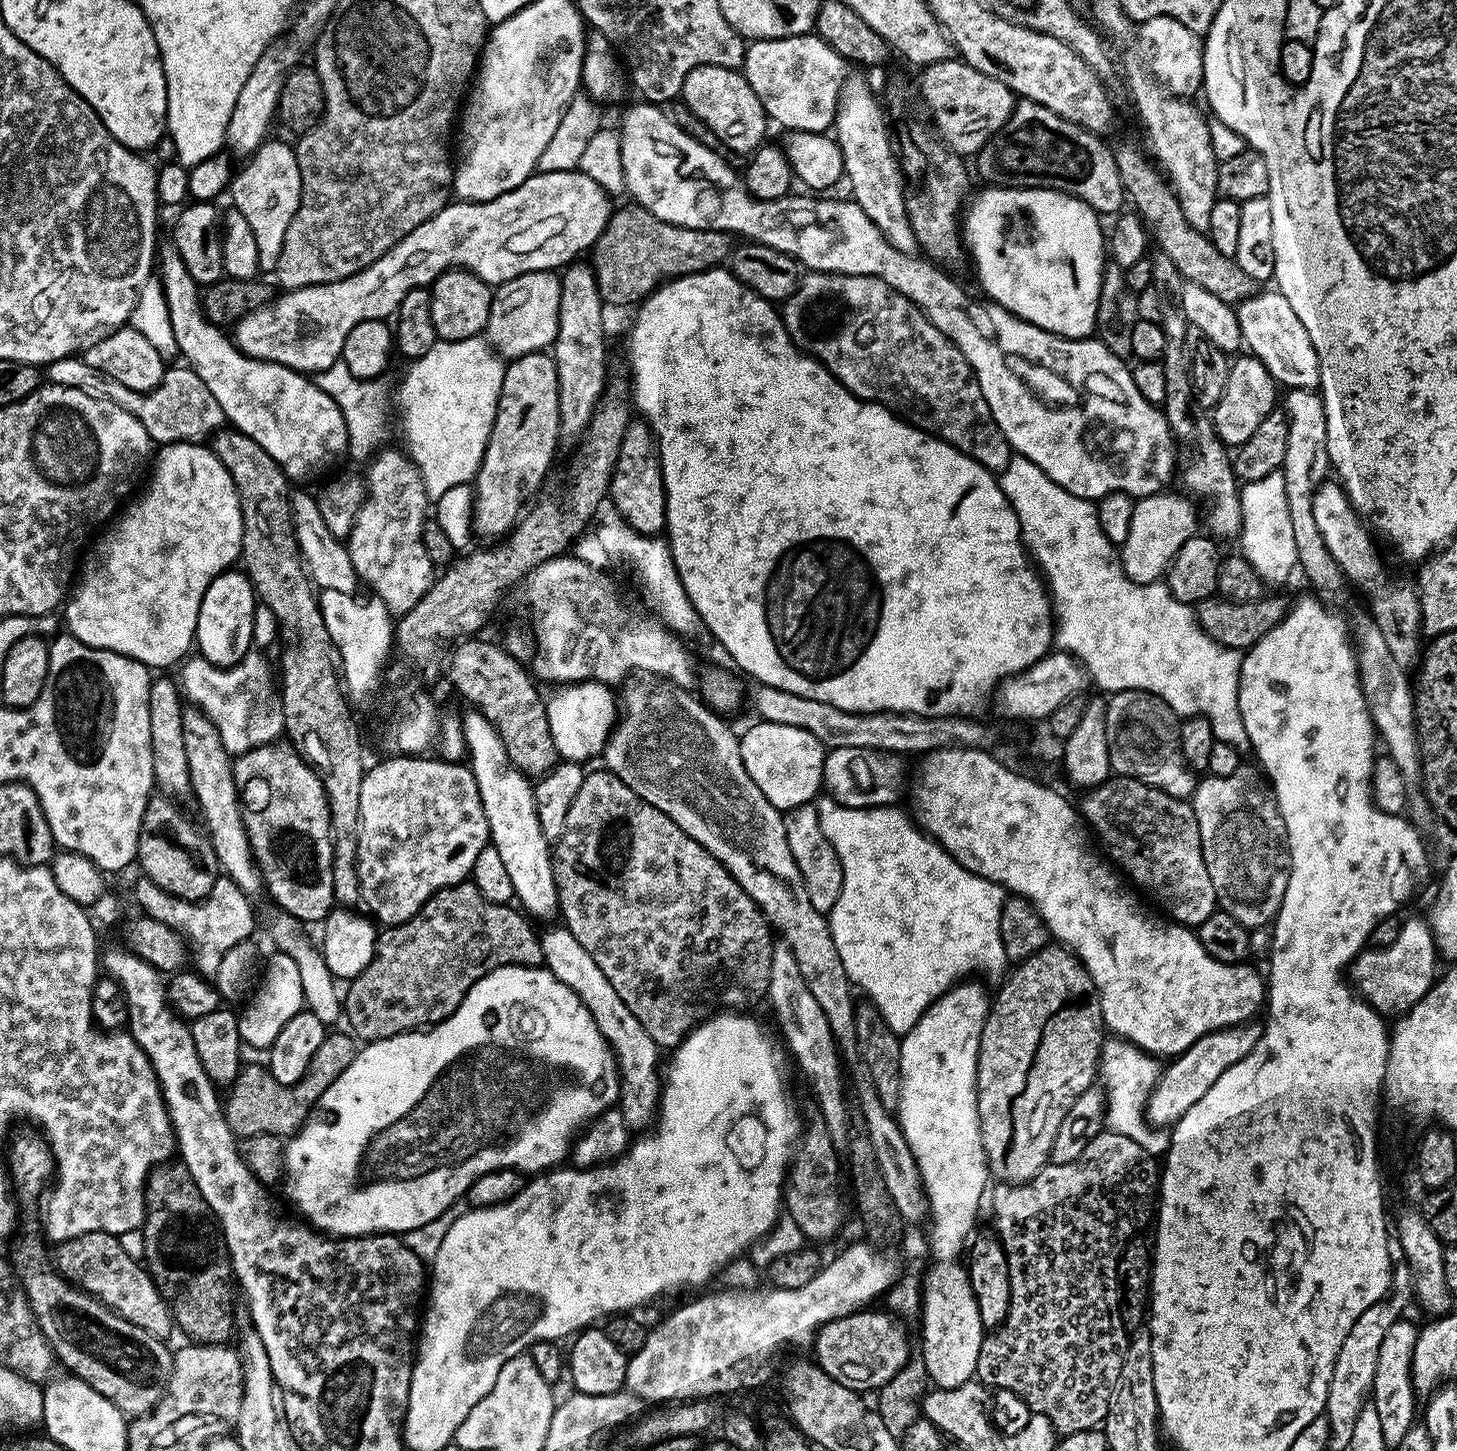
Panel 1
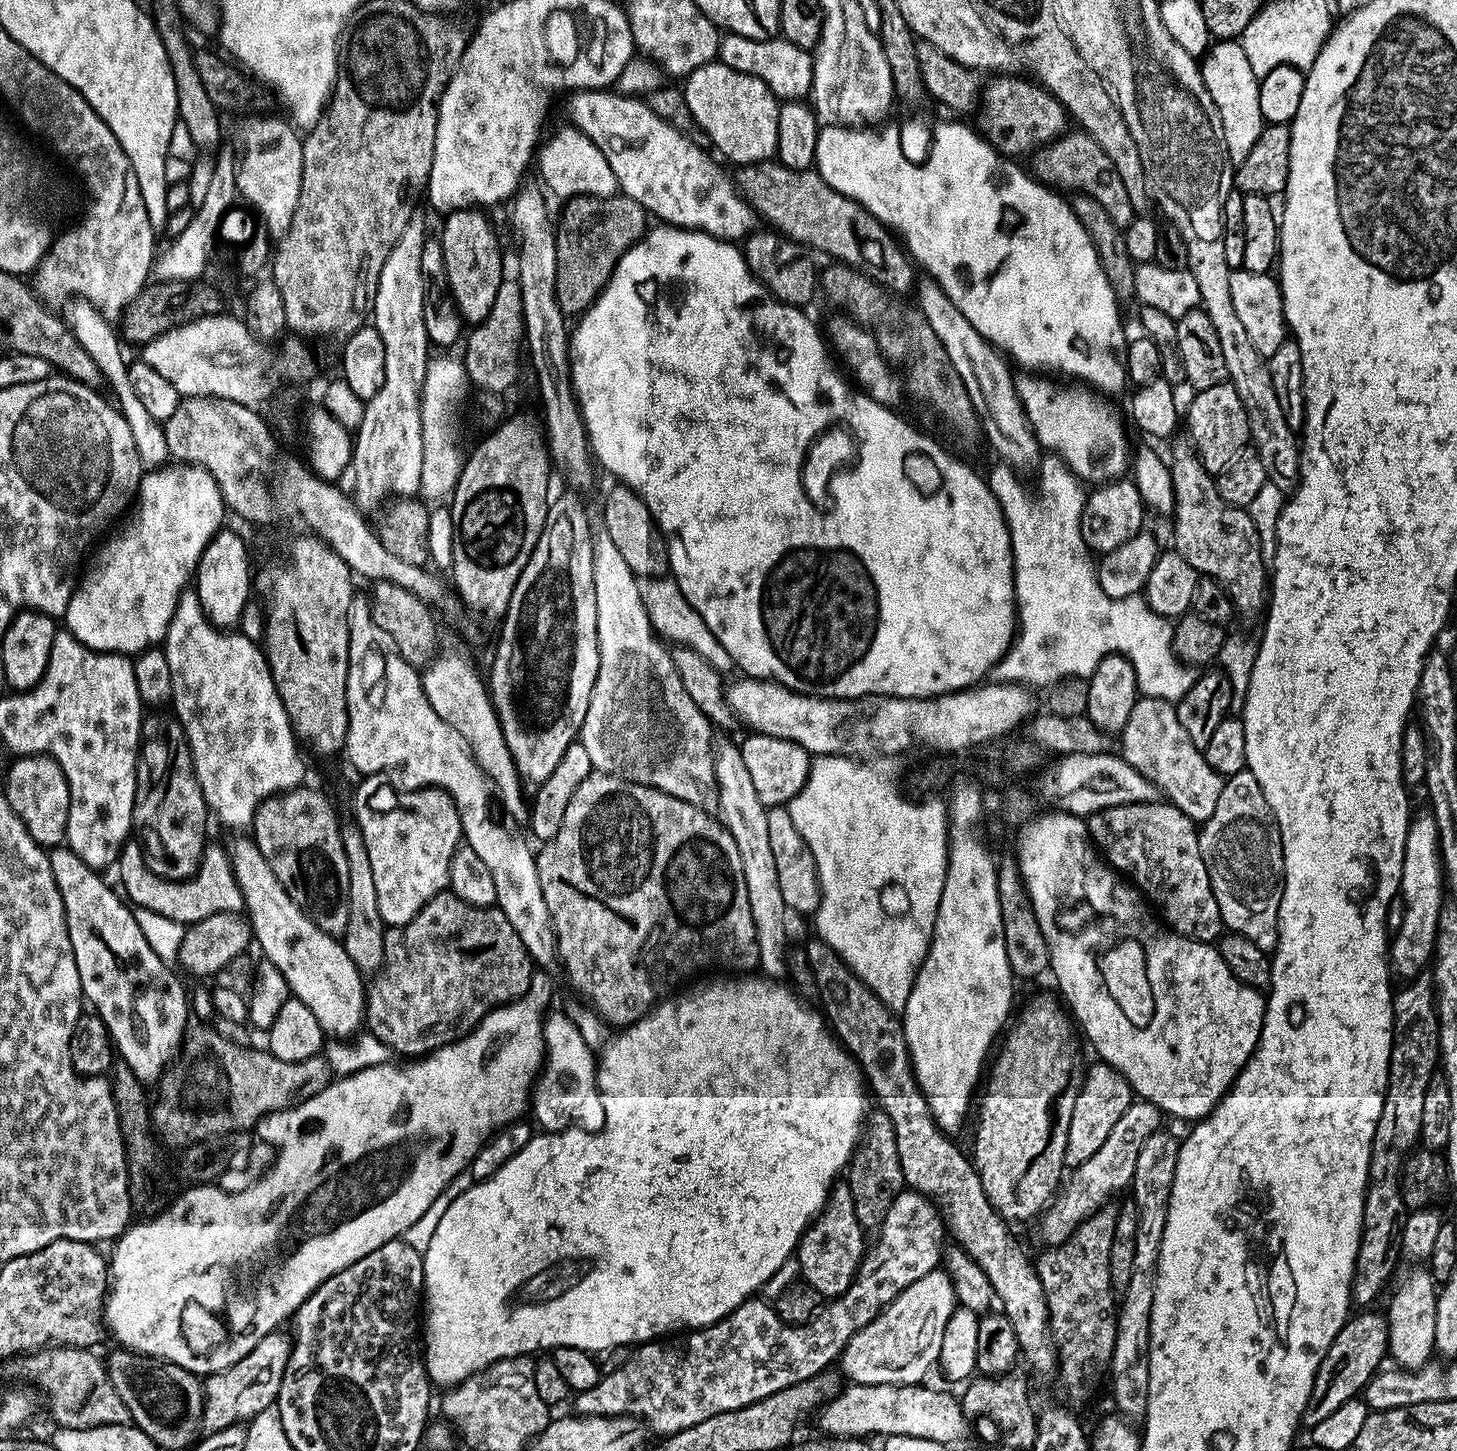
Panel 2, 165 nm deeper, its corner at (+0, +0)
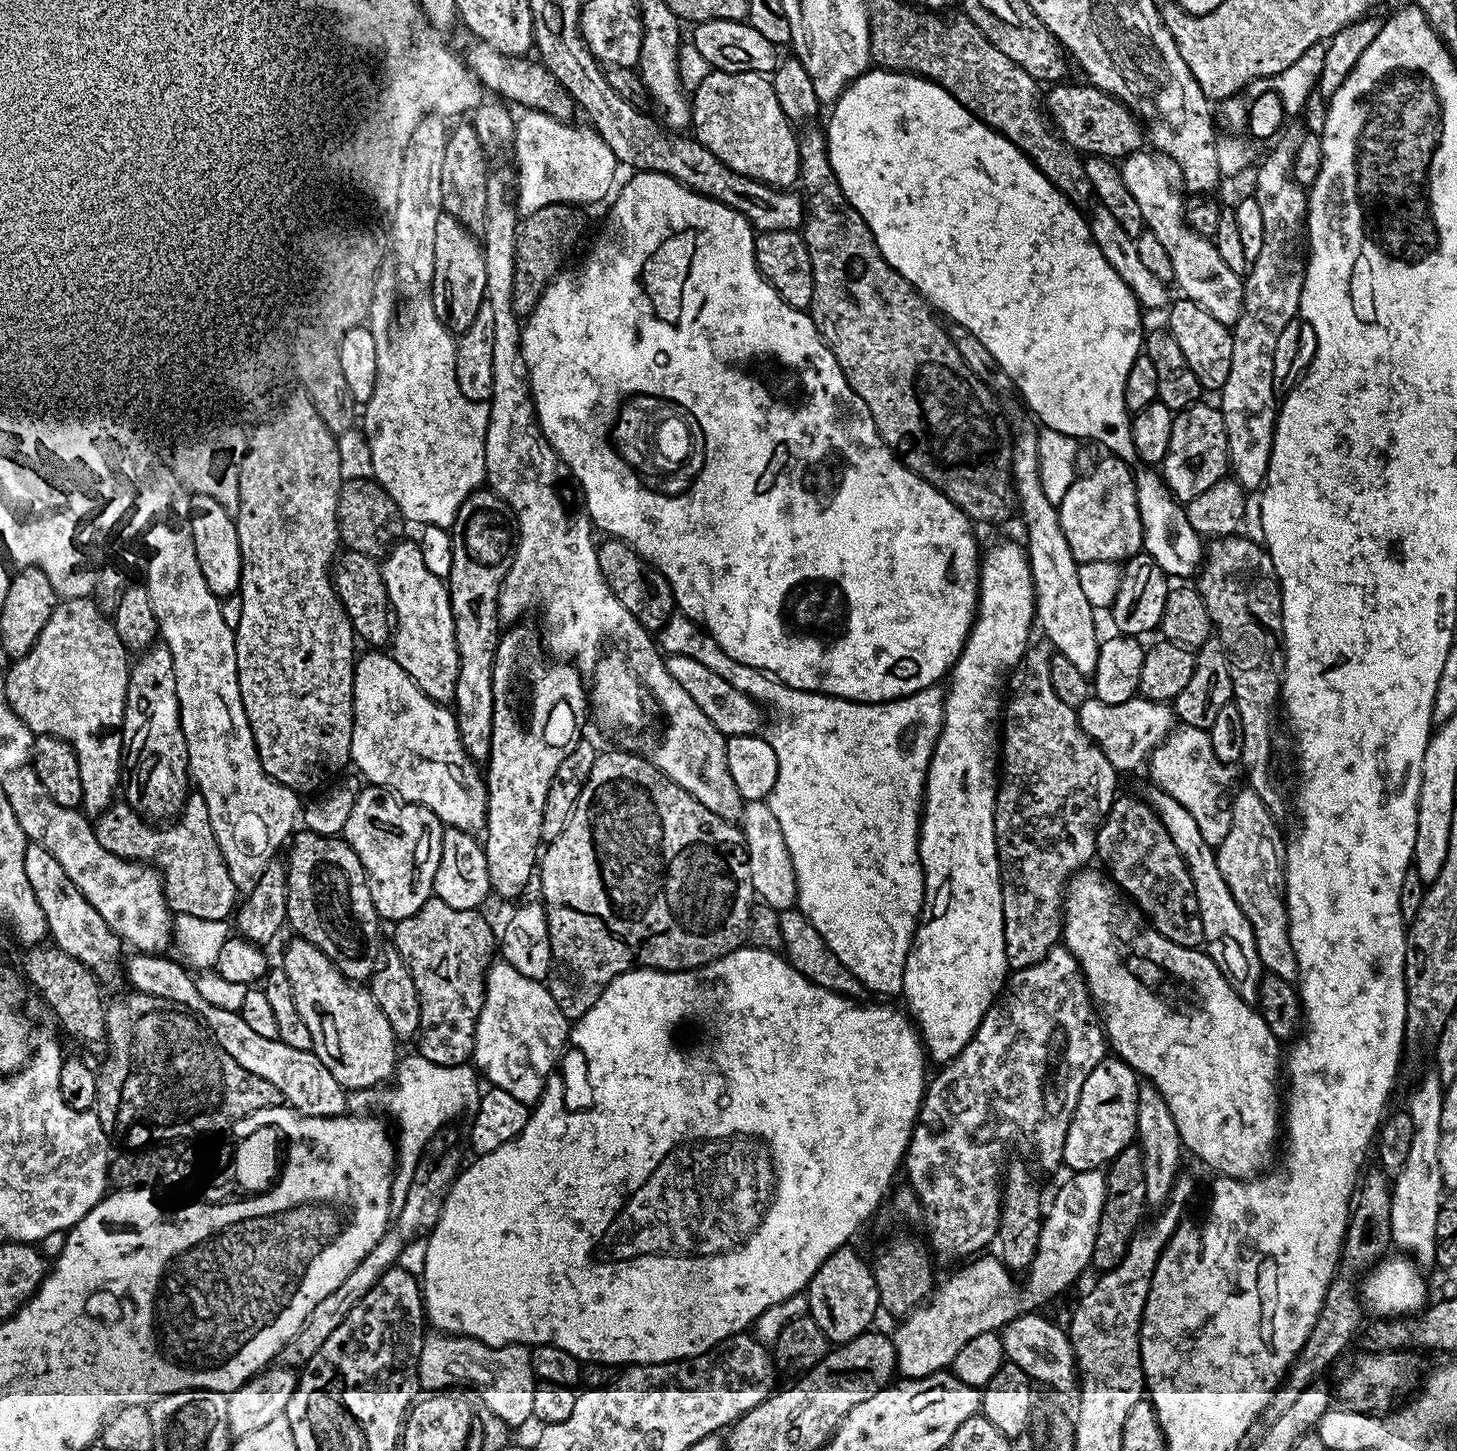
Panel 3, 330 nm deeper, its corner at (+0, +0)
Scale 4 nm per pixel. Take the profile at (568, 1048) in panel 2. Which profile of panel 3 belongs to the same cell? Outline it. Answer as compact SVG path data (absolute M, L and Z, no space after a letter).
M505 962L493 963L486 977L484 1005L476 1023L472 1051L472 1060L483 1079L523 1104L535 1105L569 1044L570 1022L558 1010L558 1002L554 1002L547 987L539 980L526 978Z

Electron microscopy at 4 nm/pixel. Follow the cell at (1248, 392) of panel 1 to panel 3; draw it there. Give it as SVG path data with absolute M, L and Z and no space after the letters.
M1197 402L1186 410L1175 413L1172 417L1172 429L1170 430L1170 450L1166 454L1162 465L1162 475L1165 484L1168 485L1173 496L1181 502L1187 502L1198 498L1202 490L1210 490L1214 482L1225 479L1229 471L1228 443L1226 442L1226 422L1222 422L1222 414L1215 403L1204 404Z

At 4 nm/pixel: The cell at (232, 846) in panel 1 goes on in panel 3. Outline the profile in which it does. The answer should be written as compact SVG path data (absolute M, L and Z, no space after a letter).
M292 938L285 946L282 967L286 978L290 978L298 1014L310 1029L312 1052L345 1090L372 1088L383 1080L391 1081L397 1071L398 1041L371 991L347 980L318 946L299 938Z

